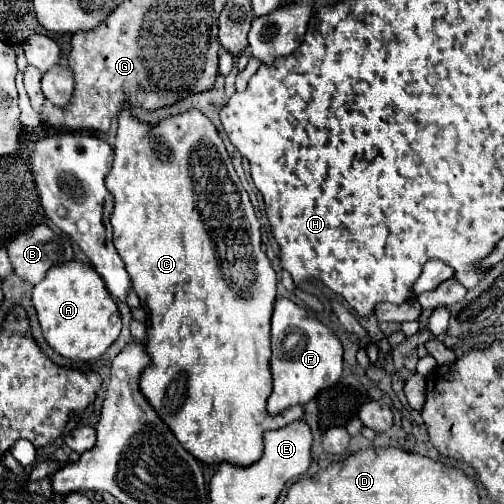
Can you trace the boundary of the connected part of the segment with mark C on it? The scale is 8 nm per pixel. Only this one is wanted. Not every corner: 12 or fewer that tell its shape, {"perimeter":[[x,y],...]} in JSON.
{"perimeter":[[201,111],[117,119],[113,243],[143,395],[255,463],[277,275]]}

